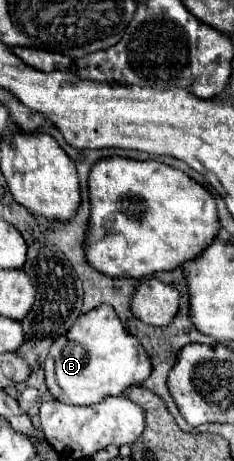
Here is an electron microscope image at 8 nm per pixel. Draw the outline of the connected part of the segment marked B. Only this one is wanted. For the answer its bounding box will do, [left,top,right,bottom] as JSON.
[44,304,152,406]

